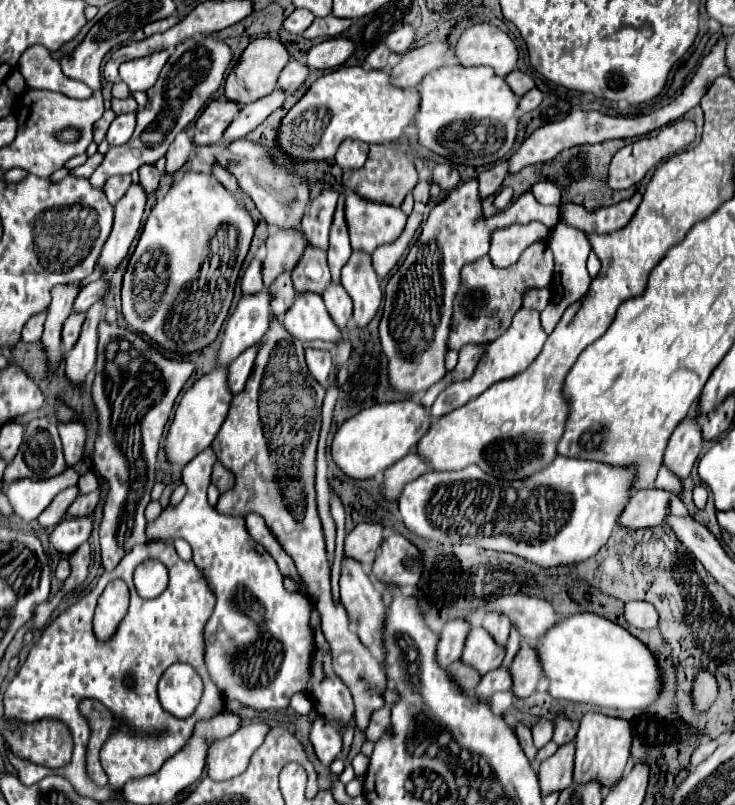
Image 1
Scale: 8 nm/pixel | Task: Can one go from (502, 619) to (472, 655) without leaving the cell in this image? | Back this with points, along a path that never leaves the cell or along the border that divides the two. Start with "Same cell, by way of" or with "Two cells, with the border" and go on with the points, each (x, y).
Two cells, with the border (480, 623), (483, 625), (483, 628), (485, 628), (487, 632), (491, 633), (491, 636), (495, 638), (495, 640), (499, 644), (502, 644), (505, 647)

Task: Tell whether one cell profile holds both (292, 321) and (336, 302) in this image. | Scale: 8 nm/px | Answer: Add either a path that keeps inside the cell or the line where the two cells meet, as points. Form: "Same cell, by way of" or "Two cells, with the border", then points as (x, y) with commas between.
Two cells, with the border (322, 295), (329, 316), (333, 319), (336, 327), (345, 332)

